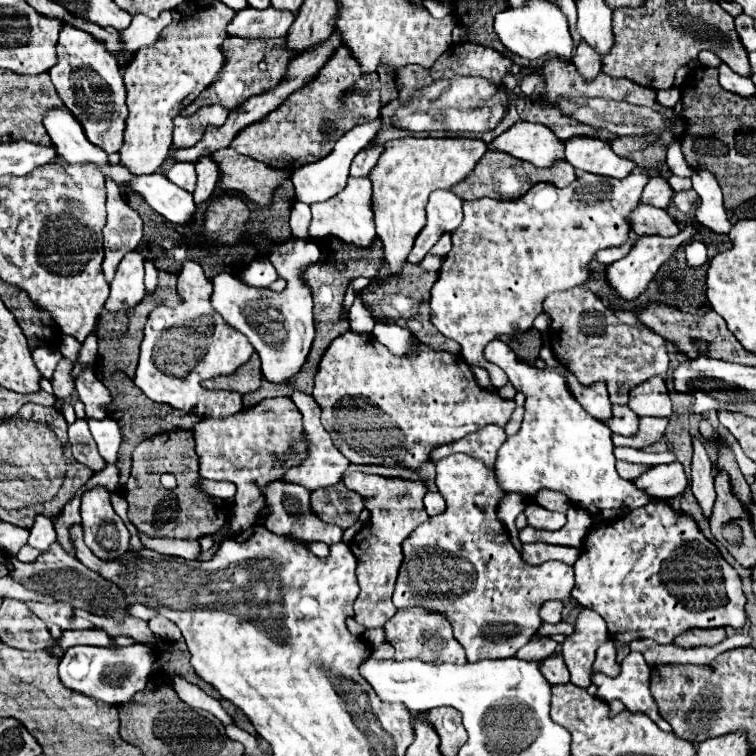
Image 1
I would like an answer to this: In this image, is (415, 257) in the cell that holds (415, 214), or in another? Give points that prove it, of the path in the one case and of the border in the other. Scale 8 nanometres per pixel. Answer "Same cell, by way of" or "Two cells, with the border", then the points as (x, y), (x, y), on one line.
Two cells, with the border (407, 261), (415, 239), (417, 239), (418, 234), (426, 225), (426, 206), (428, 205), (430, 194), (439, 189), (450, 189)

